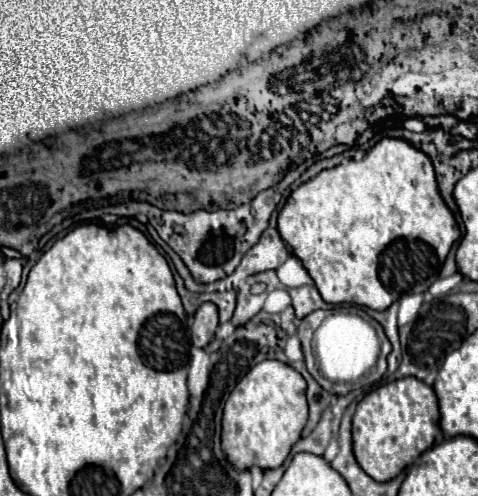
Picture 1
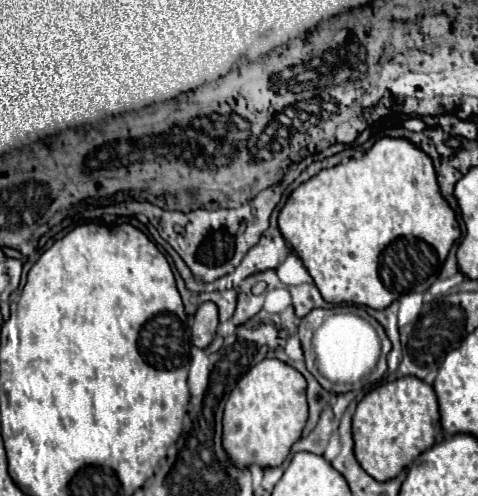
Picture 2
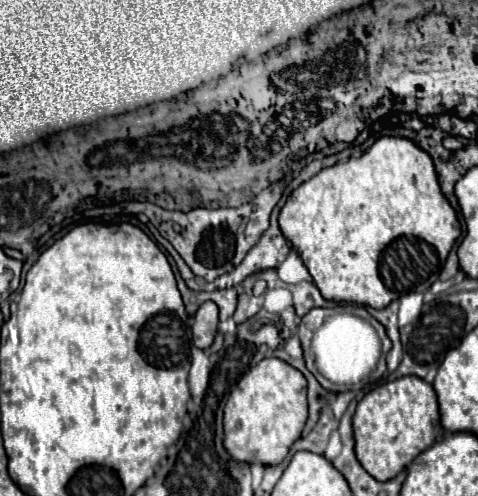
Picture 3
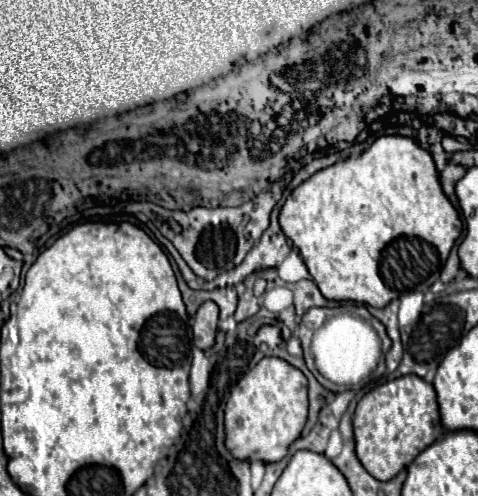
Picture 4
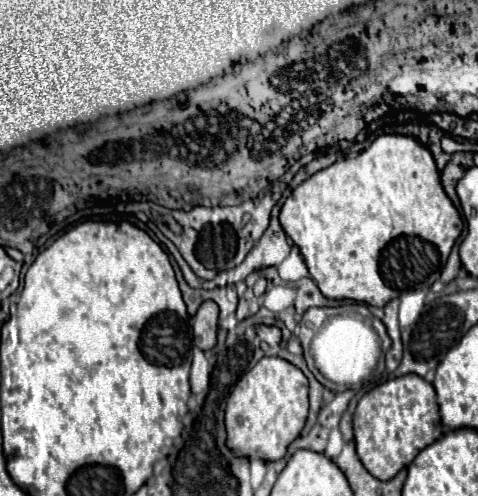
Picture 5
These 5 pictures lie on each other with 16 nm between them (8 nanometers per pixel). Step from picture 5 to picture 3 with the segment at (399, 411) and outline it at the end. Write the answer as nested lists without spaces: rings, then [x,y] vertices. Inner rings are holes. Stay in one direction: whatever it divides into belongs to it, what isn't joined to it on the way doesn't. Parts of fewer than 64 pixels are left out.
[[[402,376],[398,380],[386,382],[374,390],[370,390],[356,406],[354,414],[354,452],[362,468],[376,480],[392,480],[398,476],[412,460],[430,448],[436,442],[436,424],[440,424],[440,414],[438,414],[438,402],[436,402],[436,392],[430,384],[416,376]]]

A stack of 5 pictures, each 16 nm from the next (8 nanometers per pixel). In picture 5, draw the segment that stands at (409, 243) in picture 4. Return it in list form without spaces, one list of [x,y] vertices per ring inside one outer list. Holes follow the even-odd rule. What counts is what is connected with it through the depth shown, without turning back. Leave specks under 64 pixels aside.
[[[378,136],[360,156],[340,158],[332,166],[304,180],[280,210],[280,224],[286,236],[298,246],[312,280],[332,300],[356,300],[382,308],[388,300],[408,290],[428,290],[448,260],[448,254],[462,234],[462,218],[444,194],[432,154],[412,136]]]

